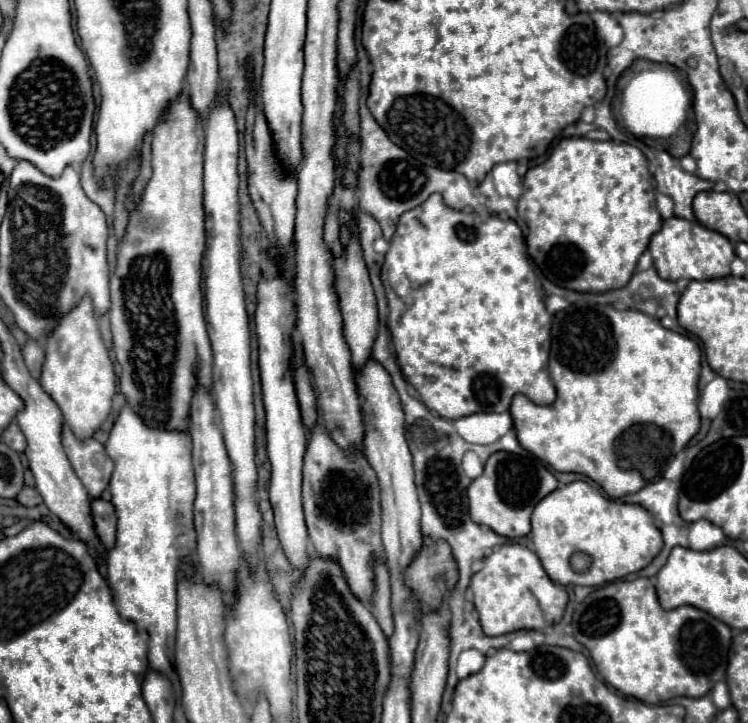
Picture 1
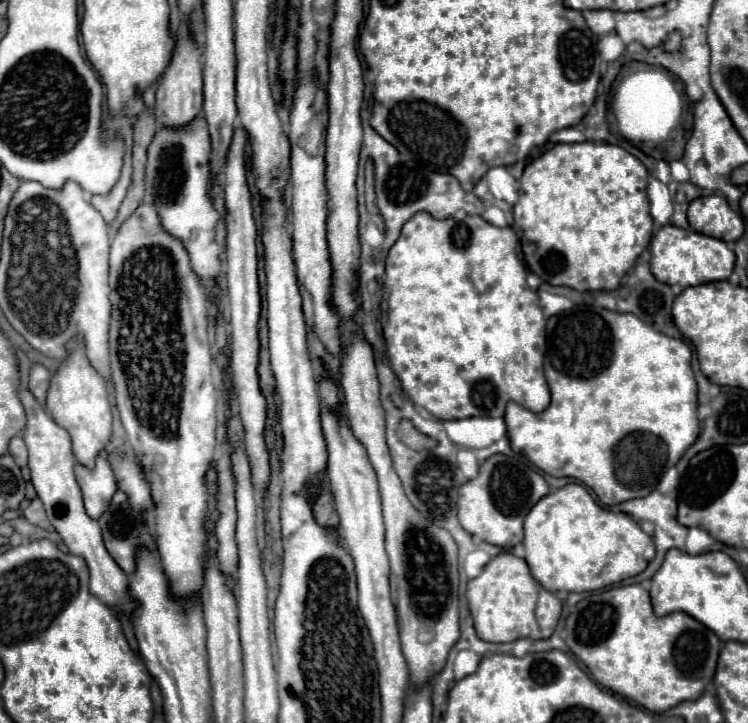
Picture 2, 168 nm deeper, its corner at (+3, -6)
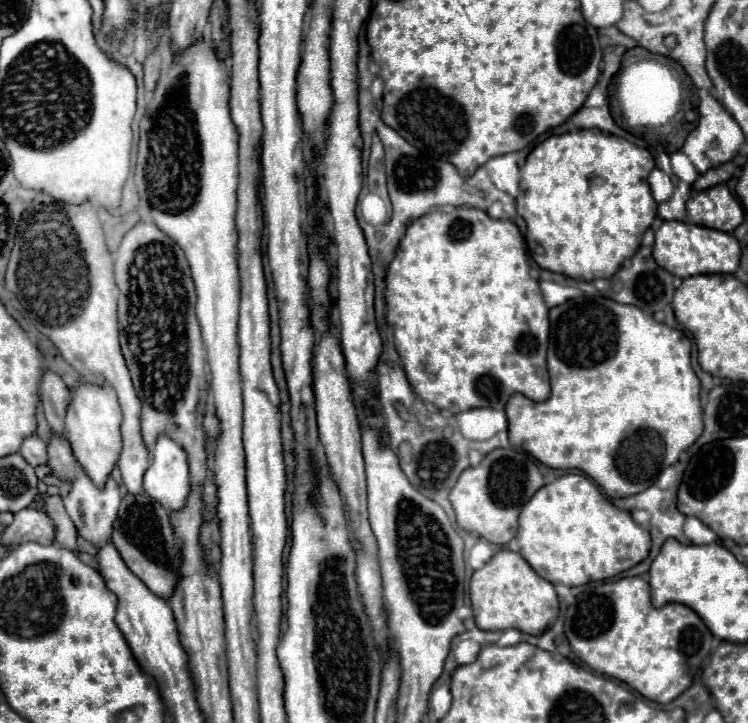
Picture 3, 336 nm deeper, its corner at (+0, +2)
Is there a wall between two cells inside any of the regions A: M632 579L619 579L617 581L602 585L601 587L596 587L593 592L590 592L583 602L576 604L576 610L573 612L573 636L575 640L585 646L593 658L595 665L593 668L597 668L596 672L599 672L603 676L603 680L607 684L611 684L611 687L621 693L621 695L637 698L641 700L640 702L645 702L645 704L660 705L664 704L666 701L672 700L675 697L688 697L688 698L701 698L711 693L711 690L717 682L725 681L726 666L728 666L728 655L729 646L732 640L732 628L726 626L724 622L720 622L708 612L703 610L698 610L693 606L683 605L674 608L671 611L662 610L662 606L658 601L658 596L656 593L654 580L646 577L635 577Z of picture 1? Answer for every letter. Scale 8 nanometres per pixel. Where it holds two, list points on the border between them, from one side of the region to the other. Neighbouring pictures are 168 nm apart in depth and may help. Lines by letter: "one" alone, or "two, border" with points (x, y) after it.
A: one

